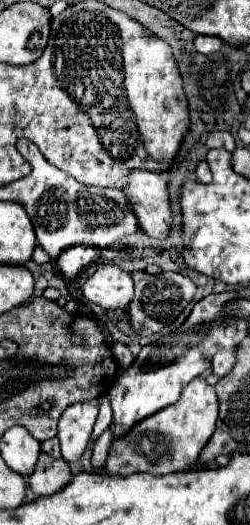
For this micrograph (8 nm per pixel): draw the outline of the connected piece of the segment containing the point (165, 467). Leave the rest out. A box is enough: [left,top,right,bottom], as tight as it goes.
[104,377,218,477]

